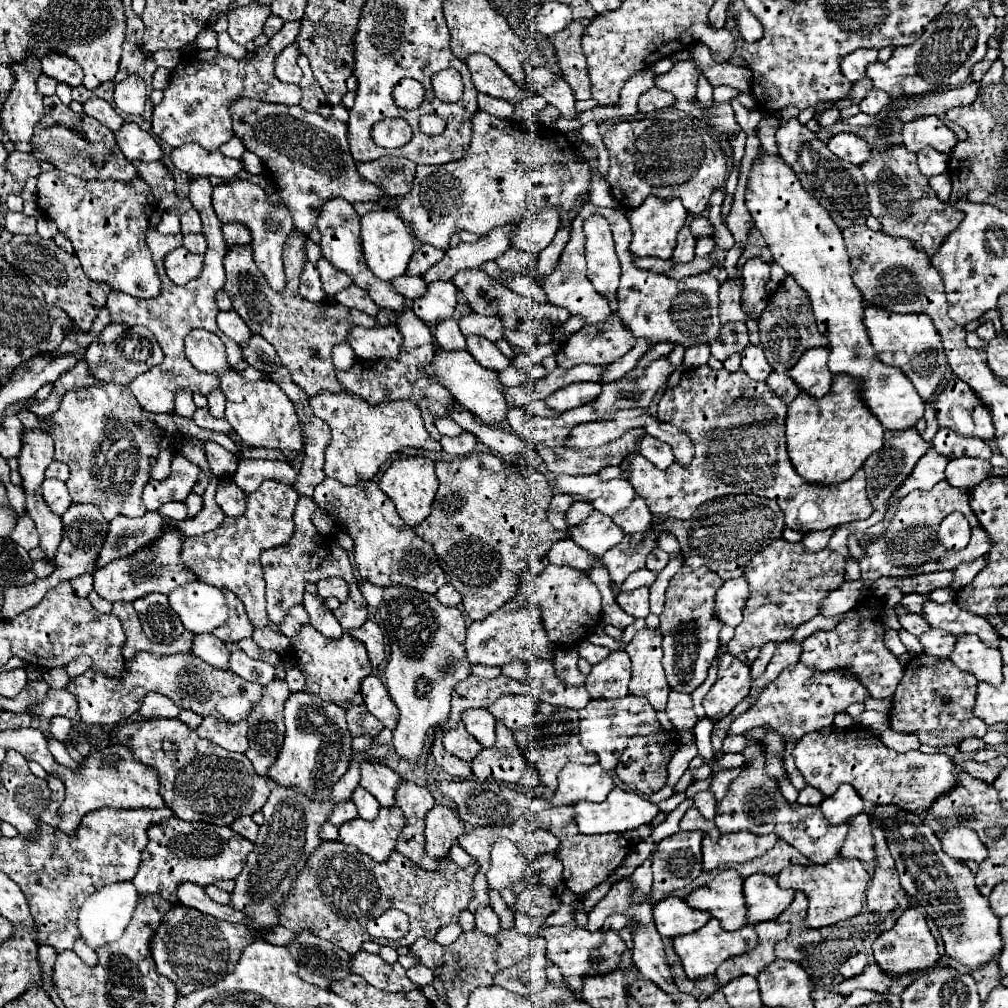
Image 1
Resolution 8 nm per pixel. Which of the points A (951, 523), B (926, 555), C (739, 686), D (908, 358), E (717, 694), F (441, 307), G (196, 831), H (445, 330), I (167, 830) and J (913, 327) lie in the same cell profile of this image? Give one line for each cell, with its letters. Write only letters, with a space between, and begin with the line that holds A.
A
B
C E
D J
F
G I
H

